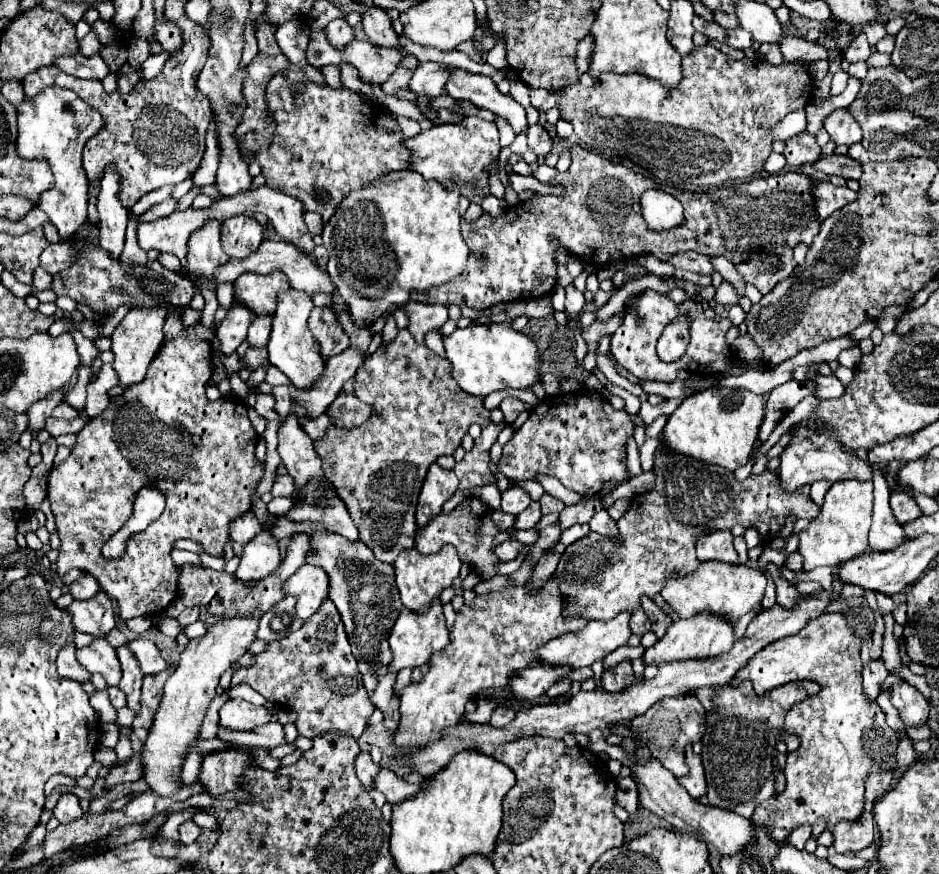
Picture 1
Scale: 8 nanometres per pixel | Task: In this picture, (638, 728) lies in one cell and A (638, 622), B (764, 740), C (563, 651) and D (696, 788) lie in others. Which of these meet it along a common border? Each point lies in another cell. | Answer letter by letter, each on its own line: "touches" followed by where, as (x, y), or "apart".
A: apart
B: touches (705, 726)
C: apart
D: touches (687, 763)

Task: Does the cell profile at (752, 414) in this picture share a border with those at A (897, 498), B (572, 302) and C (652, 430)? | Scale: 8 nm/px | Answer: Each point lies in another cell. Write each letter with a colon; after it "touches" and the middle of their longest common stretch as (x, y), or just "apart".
A: apart
B: apart
C: touches (663, 427)

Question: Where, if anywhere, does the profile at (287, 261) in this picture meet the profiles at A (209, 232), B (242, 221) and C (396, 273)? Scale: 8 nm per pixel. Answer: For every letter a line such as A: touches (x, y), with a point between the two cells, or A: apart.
A: touches (218, 269)
B: touches (250, 254)
C: touches (330, 278)

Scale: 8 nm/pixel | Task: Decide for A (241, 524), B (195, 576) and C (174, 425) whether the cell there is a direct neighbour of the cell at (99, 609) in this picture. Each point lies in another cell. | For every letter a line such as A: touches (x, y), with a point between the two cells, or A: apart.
A: apart
B: apart
C: touches (110, 599)

